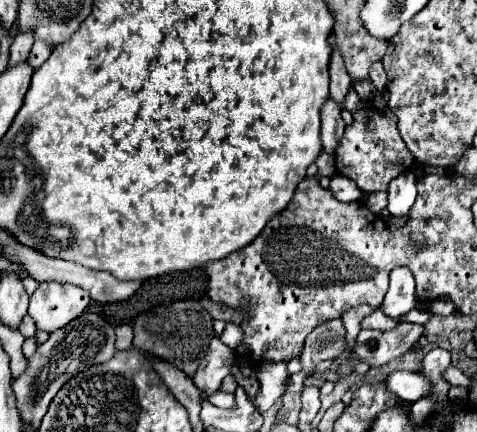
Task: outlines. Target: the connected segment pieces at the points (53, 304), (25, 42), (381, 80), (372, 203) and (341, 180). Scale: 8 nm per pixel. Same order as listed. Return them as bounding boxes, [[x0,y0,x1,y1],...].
[[28,283,90,333],[8,35,34,67],[370,63,386,91],[366,193,386,213],[330,173,362,201]]

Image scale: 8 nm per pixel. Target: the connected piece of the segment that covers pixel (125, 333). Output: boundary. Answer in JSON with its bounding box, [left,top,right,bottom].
[116,323,134,349]

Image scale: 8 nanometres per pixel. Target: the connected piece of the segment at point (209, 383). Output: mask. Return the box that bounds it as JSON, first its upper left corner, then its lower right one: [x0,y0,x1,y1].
[194,337,236,397]

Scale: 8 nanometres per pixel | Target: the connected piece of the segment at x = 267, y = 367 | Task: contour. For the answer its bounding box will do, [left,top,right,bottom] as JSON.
[254,363,286,413]

